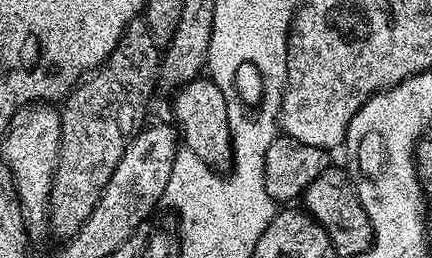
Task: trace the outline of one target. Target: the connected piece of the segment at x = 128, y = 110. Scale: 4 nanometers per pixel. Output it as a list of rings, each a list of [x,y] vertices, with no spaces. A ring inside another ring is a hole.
[[[136,19],[130,21],[129,24],[125,27],[125,31],[121,35],[121,39],[117,43],[117,47],[105,58],[102,65],[99,66],[98,69],[94,70],[86,79],[79,82],[78,85],[75,86],[74,89],[71,90],[70,93],[67,94],[65,100],[62,102],[61,105],[61,112],[59,115],[59,122],[61,123],[61,135],[59,136],[59,154],[55,157],[55,174],[53,175],[53,183],[51,184],[51,193],[47,197],[47,224],[49,226],[49,233],[50,236],[60,237],[60,239],[66,239],[71,237],[76,233],[76,231],[82,227],[85,223],[85,219],[89,219],[89,215],[93,215],[93,207],[97,207],[97,199],[101,199],[101,195],[103,194],[103,188],[109,183],[109,179],[113,175],[113,171],[117,171],[117,163],[121,159],[121,155],[125,155],[125,147],[129,147],[129,143],[135,137],[135,134],[139,132],[140,129],[144,128],[145,122],[148,120],[147,117],[147,104],[151,101],[151,96],[155,93],[155,85],[157,89],[157,82],[159,81],[159,67],[161,64],[161,45],[160,42],[155,40],[154,35],[149,31],[149,27],[147,26],[146,20],[143,19]]]

